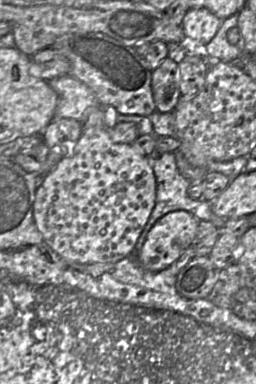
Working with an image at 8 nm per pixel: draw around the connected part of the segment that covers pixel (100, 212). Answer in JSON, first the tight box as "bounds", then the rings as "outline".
{"bounds":[34,127,157,263],"outline":[[[92,127],[83,132],[76,144],[57,166],[42,176],[34,202],[34,221],[46,243],[65,259],[78,263],[117,262],[128,256],[134,249],[156,203],[157,183],[148,157],[138,153],[132,144],[112,141],[106,127]]]}

